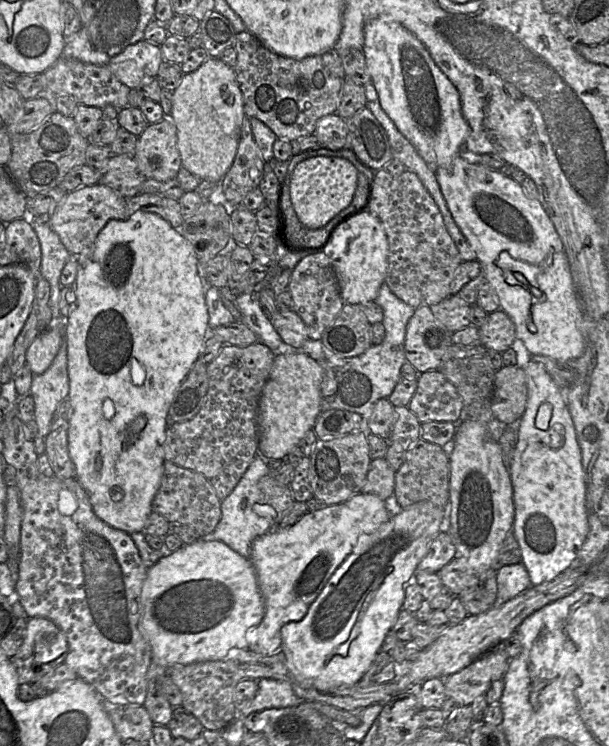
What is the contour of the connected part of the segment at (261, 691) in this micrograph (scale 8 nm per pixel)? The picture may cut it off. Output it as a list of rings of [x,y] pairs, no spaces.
[[[274,679],[258,680],[258,691],[245,708],[237,711],[234,720],[244,720],[249,714],[270,708],[286,708],[300,704],[302,700],[292,690],[290,683]]]

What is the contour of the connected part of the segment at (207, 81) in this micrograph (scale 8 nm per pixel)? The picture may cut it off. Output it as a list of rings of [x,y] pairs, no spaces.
[[[210,57],[195,71],[184,74],[179,86],[173,91],[171,114],[164,117],[172,119],[177,128],[177,148],[180,153],[181,167],[200,180],[219,183],[234,161],[245,119],[243,95],[234,69],[220,58]]]

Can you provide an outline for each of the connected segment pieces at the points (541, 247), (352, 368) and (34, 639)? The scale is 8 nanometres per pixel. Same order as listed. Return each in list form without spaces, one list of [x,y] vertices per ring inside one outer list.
[[[464,151],[449,166],[437,168],[435,176],[456,225],[476,254],[499,309],[513,322],[517,339],[531,355],[546,356],[558,362],[579,358],[586,349],[583,311],[562,241],[540,201],[529,198],[521,184],[474,161]]]
[[[384,282],[379,288],[378,295],[374,300],[383,310],[382,324],[385,328],[385,338],[378,345],[371,345],[359,356],[341,358],[324,347],[322,357],[316,360],[323,370],[321,390],[321,411],[330,409],[341,409],[360,414],[364,419],[364,429],[366,417],[371,412],[375,402],[382,398],[388,398],[393,392],[396,384],[401,379],[400,368],[406,361],[404,341],[406,327],[415,312],[415,308],[398,299]]]
[[[43,617],[27,619],[22,645],[12,661],[19,684],[35,684],[43,676],[64,663],[68,642],[62,630]]]

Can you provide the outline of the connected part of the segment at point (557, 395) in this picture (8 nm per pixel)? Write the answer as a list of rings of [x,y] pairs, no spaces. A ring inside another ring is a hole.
[[[528,362],[523,370],[527,382],[527,401],[524,413],[521,417],[518,430],[518,440],[514,455],[509,466],[509,474],[512,481],[514,522],[512,533],[516,537],[521,553],[521,563],[525,566],[532,586],[554,580],[559,574],[567,570],[577,558],[587,535],[589,533],[588,510],[586,502],[587,486],[585,472],[582,466],[582,453],[577,439],[573,420],[566,404],[566,398],[544,367],[535,362]],[[542,403],[552,405],[552,416],[549,429],[540,430],[535,427],[535,419]]]

